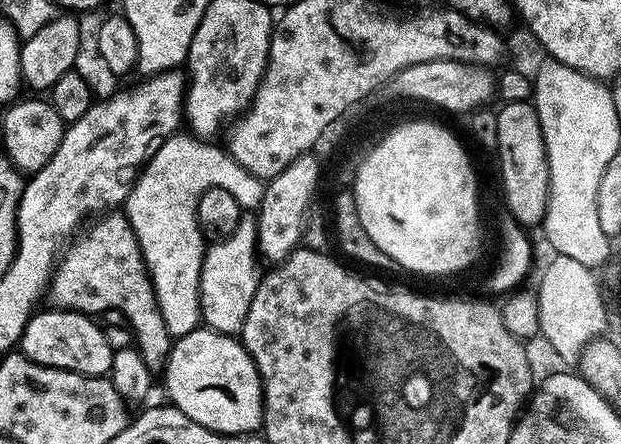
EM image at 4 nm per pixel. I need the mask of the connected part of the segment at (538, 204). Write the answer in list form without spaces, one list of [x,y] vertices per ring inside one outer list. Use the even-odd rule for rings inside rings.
[[[522,100],[503,104],[497,112],[497,142],[499,172],[503,175],[503,196],[507,199],[510,219],[520,226],[542,225],[547,212],[549,194],[549,162],[541,126],[534,103]]]

